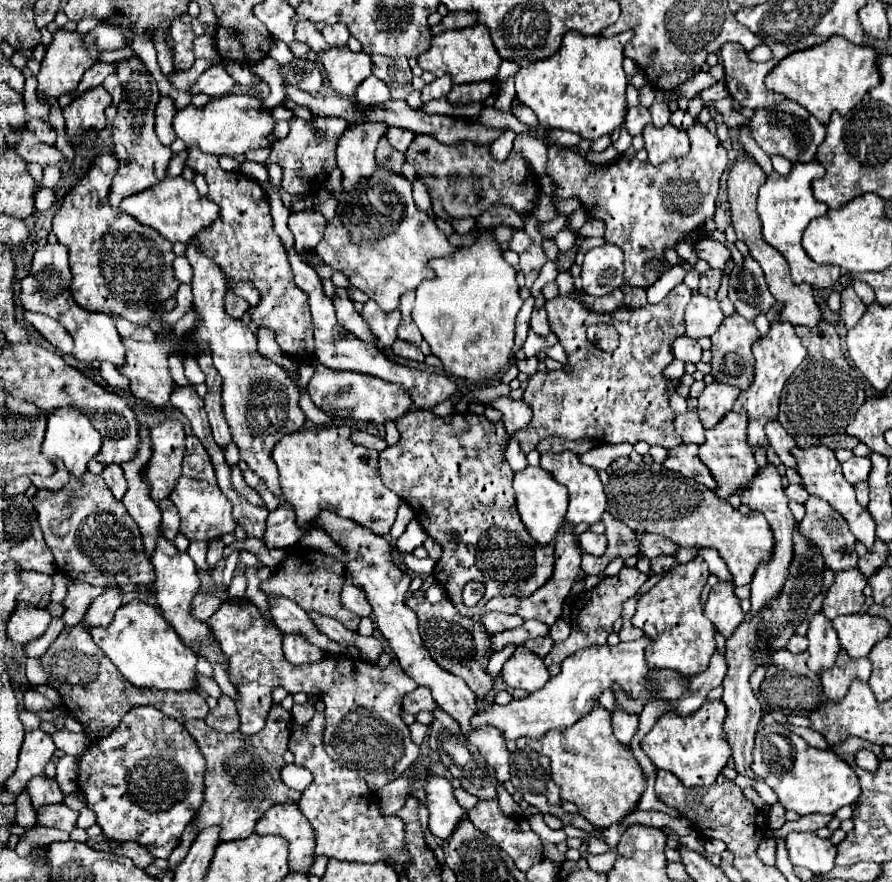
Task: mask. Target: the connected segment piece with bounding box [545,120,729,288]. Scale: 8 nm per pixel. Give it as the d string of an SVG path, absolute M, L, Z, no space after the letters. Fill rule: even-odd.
M695 120L687 128L689 140L691 140L691 150L687 156L677 158L677 160L667 160L665 164L653 168L649 162L639 162L637 158L623 158L619 156L617 160L609 162L607 166L587 166L587 172L581 172L581 164L589 164L583 156L579 156L573 150L557 148L557 146L547 146L547 176L555 184L553 200L579 200L581 206L597 220L605 222L605 238L611 244L617 244L623 254L625 254L625 280L631 286L639 288L649 288L659 274L651 268L645 266L645 262L653 256L663 258L663 250L669 246L673 248L683 236L691 230L697 230L703 226L707 218L713 218L715 212L715 200L719 192L719 180L721 174L727 170L729 160L723 144L717 140L715 134L711 134L705 124Z

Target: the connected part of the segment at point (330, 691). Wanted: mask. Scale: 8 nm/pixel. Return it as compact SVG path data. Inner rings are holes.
M245 598L225 600L207 624L215 630L229 658L229 680L237 690L235 706L241 720L241 734L249 736L259 732L271 706L271 690L283 686L289 694L305 692L325 702L329 720L329 728L325 728L327 754L341 766L359 772L373 792L397 780L417 760L419 746L413 744L409 728L401 720L401 698L417 688L417 684L403 674L397 658L391 658L387 666L379 666L361 658L343 656L343 672L305 672L305 668L301 670L301 666L285 660L281 630L263 618L261 610Z

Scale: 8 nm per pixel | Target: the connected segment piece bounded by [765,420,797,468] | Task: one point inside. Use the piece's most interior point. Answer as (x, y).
(783, 443)

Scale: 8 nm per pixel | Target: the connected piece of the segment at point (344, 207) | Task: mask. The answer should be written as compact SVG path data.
M377 168L373 176L369 176L369 180L359 180L353 192L339 194L337 212L333 220L327 222L323 240L317 244L315 252L333 270L343 272L353 284L353 288L369 294L369 298L375 300L385 312L391 312L399 306L399 298L403 292L415 290L423 280L431 278L431 270L427 268L427 262L431 258L449 256L451 252L455 252L455 246L447 242L445 234L437 228L433 218L415 206L413 186L403 174L385 172L385 168Z

